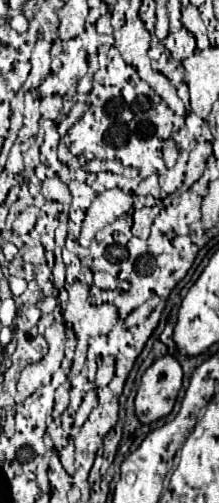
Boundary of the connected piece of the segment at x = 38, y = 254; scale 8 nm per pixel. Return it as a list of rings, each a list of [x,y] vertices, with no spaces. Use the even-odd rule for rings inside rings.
[[[42,245],[34,246],[29,248],[24,256],[24,261],[30,262],[34,265],[44,265],[47,264],[46,256],[45,256],[45,250],[42,247]]]

